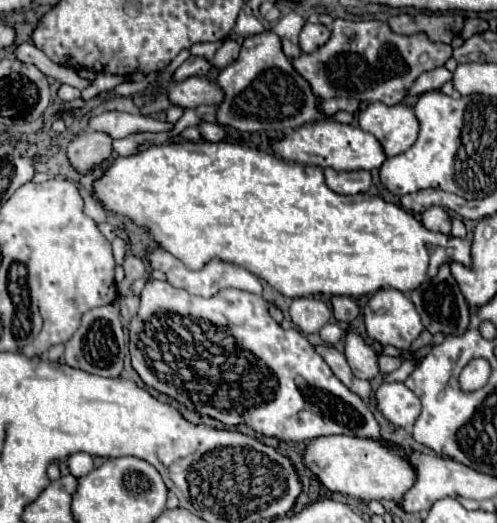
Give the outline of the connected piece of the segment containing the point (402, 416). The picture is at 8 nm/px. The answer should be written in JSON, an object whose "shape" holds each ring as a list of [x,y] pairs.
{"shape":[[[383,383],[377,393],[377,411],[395,427],[409,427],[421,413],[419,397],[403,383]]]}

